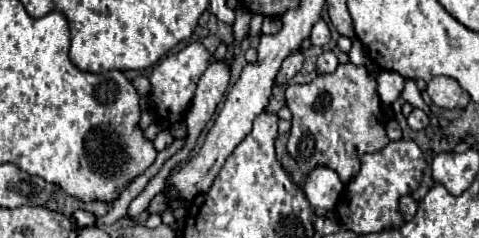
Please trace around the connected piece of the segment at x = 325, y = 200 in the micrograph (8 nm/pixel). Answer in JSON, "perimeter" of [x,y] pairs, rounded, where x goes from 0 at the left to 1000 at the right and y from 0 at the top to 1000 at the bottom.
{"perimeter":[[[658,697],[637,748],[637,824],[662,908],[678,908],[708,840],[720,773],[683,697]]]}

